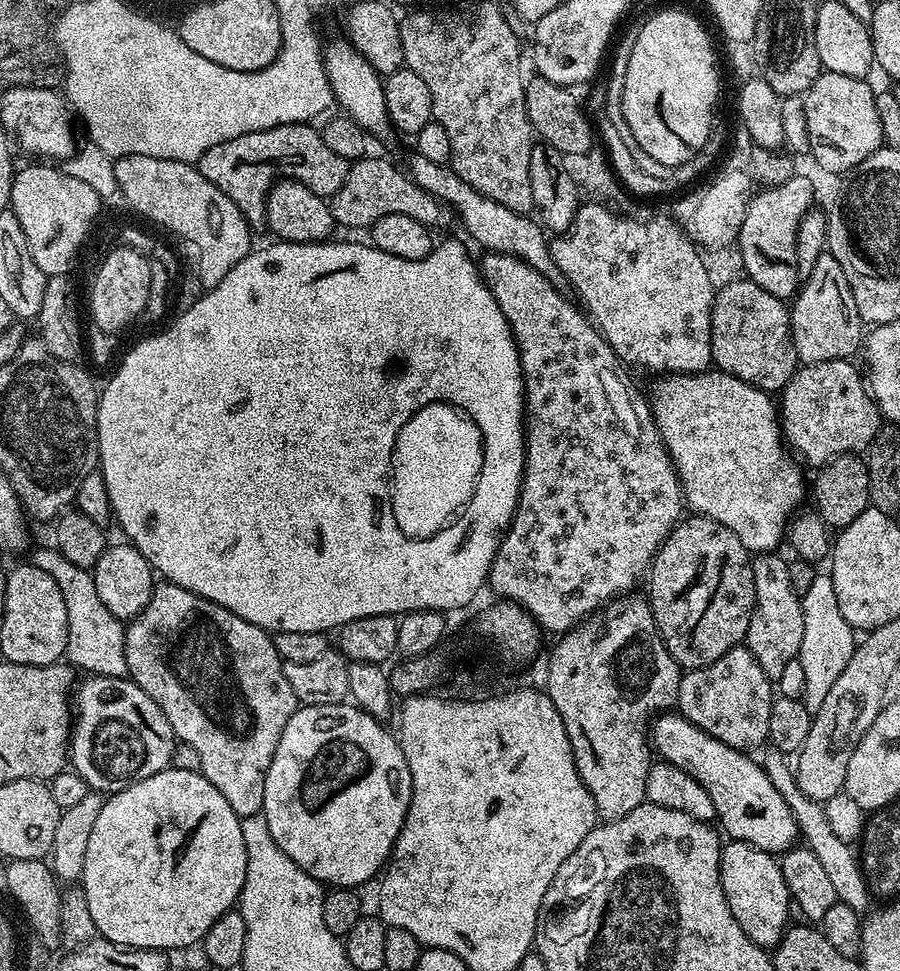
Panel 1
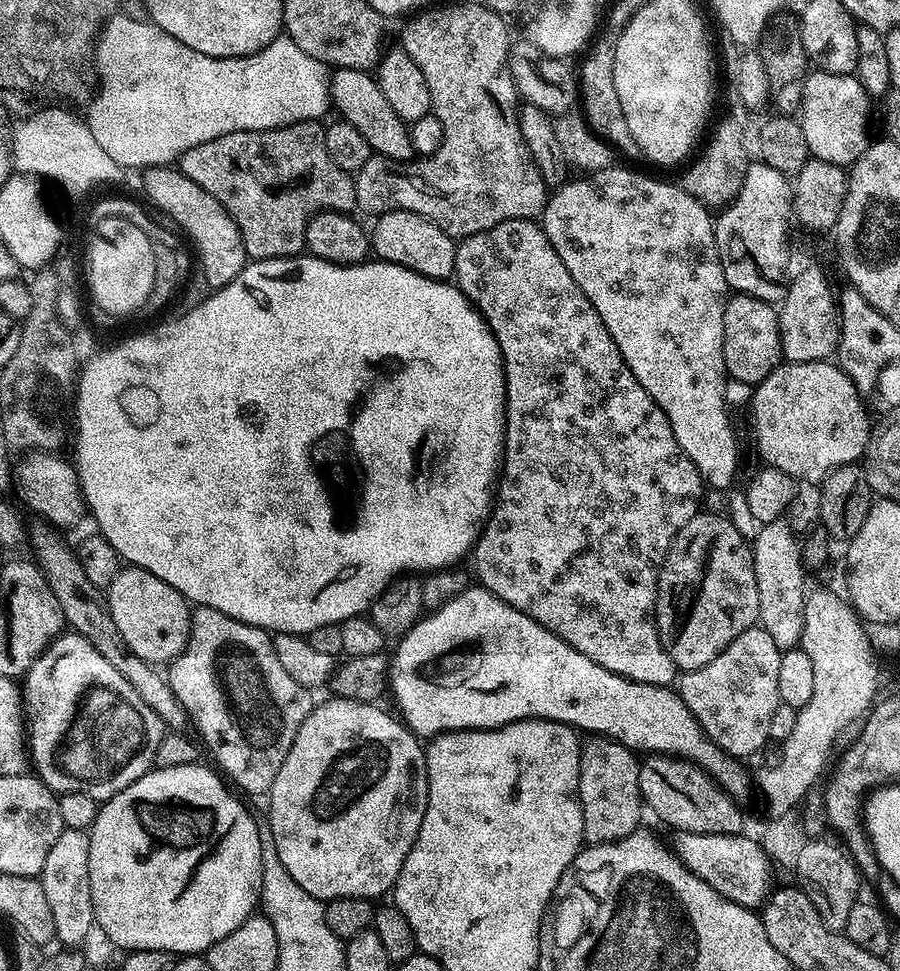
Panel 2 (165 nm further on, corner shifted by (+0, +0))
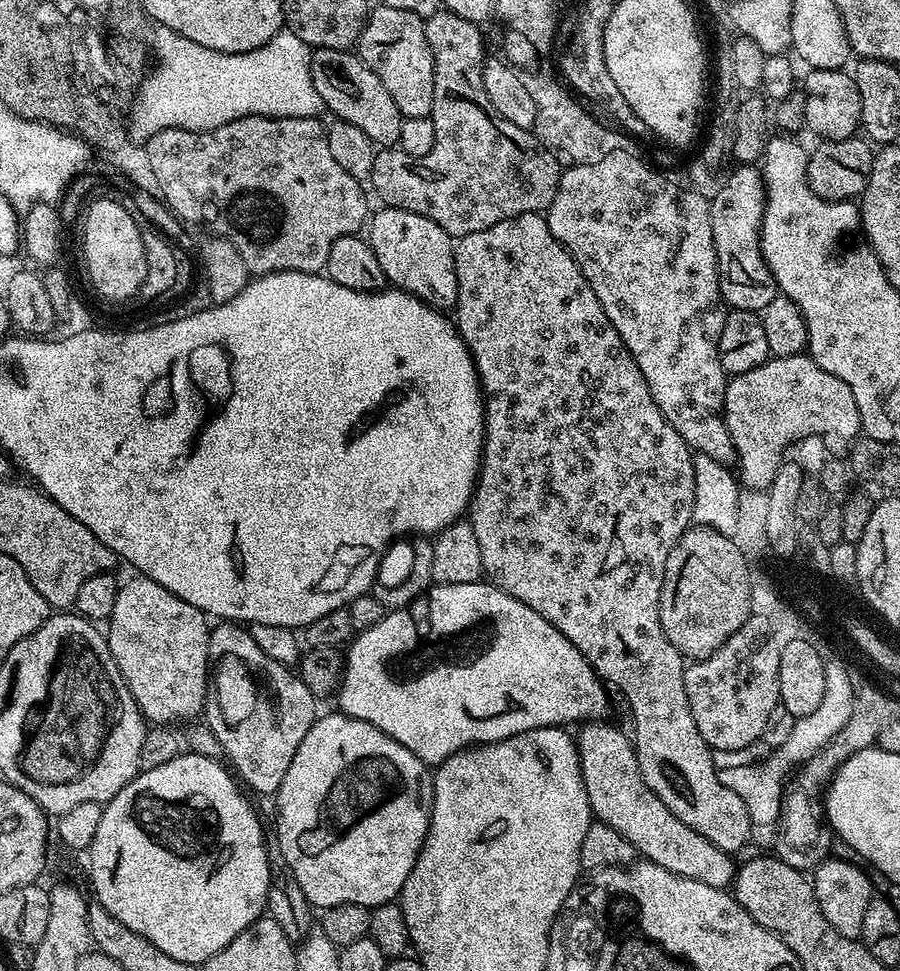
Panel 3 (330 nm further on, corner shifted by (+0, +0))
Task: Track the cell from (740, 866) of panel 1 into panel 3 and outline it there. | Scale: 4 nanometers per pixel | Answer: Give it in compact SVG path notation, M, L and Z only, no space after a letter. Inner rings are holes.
M608 722L585 723L581 727L584 729L580 733L577 731L574 736L576 746L580 750L582 778L593 817L599 823L618 830L618 834L622 834L622 838L626 838L626 842L630 842L630 846L634 846L637 853L650 863L662 866L674 874L682 874L682 878L694 878L694 882L706 882L706 886L727 889L736 879L737 861L732 861L735 859L729 853L714 846L714 842L702 838L702 834L690 830L686 822L674 818L674 814L666 810L666 802L662 802L662 798L658 798L658 794L654 794L654 790L650 790L650 786L646 786L642 778L636 750L629 733L627 736L622 729L604 723Z

